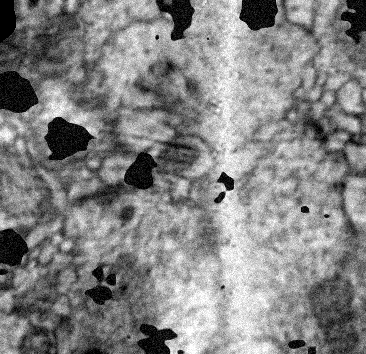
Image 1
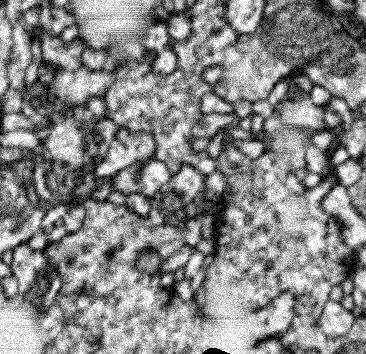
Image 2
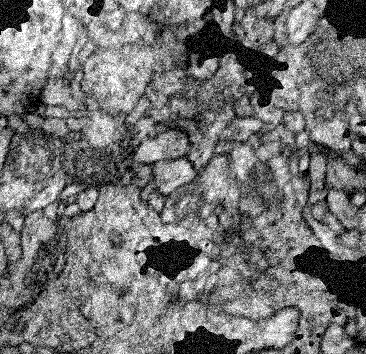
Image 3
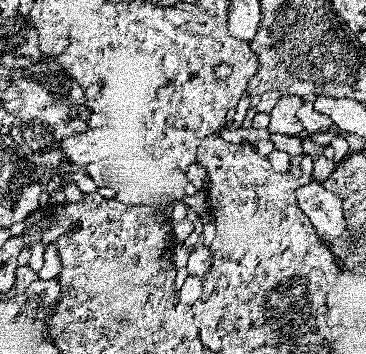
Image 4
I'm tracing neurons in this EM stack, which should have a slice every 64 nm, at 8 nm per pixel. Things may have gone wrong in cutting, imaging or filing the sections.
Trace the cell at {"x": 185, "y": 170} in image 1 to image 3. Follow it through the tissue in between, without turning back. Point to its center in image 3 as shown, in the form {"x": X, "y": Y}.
{"x": 167, "y": 176}

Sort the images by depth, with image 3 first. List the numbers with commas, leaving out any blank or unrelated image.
3, 2, 4, 1

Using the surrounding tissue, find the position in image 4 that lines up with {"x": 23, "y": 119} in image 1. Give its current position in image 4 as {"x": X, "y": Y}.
{"x": 8, "y": 111}

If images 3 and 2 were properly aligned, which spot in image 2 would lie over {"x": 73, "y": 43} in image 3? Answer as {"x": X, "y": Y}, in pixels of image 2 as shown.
{"x": 29, "y": 57}

